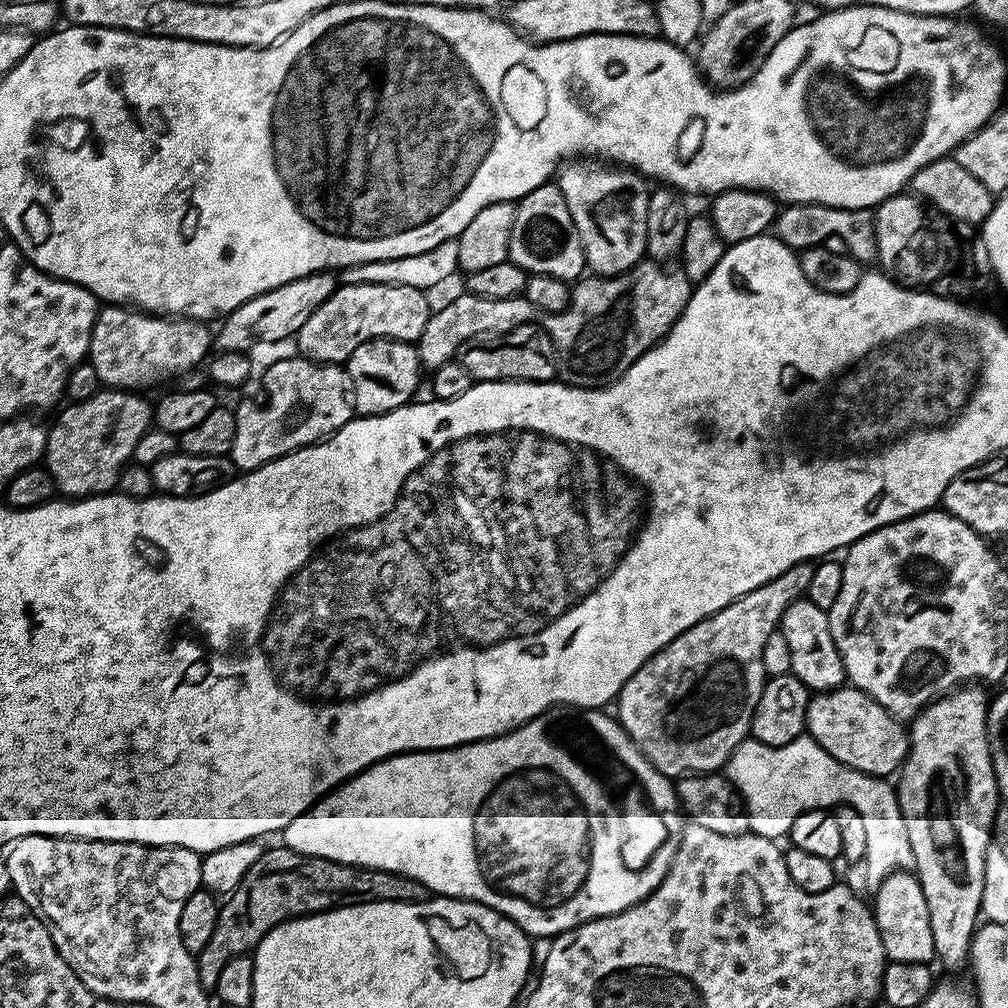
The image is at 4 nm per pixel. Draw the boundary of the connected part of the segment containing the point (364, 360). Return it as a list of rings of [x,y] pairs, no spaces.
[[[406,340],[362,342],[346,361],[346,379],[355,415],[381,416],[409,403],[420,388],[420,372],[422,365],[415,343]]]

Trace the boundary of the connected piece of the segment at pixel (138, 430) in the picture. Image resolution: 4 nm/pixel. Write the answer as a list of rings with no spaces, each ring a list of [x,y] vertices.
[[[101,390],[86,402],[69,403],[48,428],[42,461],[64,498],[103,496],[119,485],[120,471],[132,460],[138,438],[154,424],[154,404],[136,390]]]

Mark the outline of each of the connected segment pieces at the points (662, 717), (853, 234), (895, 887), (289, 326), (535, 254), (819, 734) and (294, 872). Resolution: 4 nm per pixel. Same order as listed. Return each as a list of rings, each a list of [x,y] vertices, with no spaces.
[[[811,560],[790,566],[786,574],[778,574],[770,582],[742,594],[730,606],[702,618],[690,630],[678,634],[662,650],[658,650],[622,686],[614,701],[614,715],[638,750],[666,778],[689,774],[719,773],[732,757],[732,752],[749,739],[754,718],[754,706],[764,689],[762,650],[766,638],[780,627],[784,612],[794,601],[801,599],[810,586],[816,564]]]
[[[789,204],[779,209],[774,225],[776,239],[793,250],[823,245],[831,236],[841,240],[848,255],[868,266],[876,260],[876,221],[870,208],[835,208],[829,204]]]
[[[911,871],[892,872],[875,889],[874,915],[882,938],[885,957],[891,962],[928,964],[935,957],[934,936],[930,934],[930,910],[926,910],[926,894]]]
[[[331,271],[315,272],[297,280],[286,282],[269,292],[250,298],[244,307],[234,309],[223,317],[215,331],[213,345],[221,352],[248,352],[256,344],[274,344],[286,338],[291,339],[300,331],[302,325],[322,302],[326,302],[336,293],[338,280]]]
[[[549,182],[538,186],[516,204],[508,259],[529,274],[550,275],[567,282],[581,279],[586,268],[582,242],[578,238],[574,218],[570,218],[566,198],[562,198],[559,183]]]
[[[841,686],[830,692],[818,692],[809,699],[806,732],[818,742],[818,746],[822,746],[822,750],[826,750],[838,762],[868,776],[891,777],[891,772],[892,775],[899,773],[901,764],[908,757],[908,734],[905,725],[891,716],[878,702],[874,702],[874,698],[851,686]]]
[[[277,846],[265,847],[258,862],[246,870],[246,878],[221,903],[218,926],[206,942],[206,950],[196,956],[196,969],[202,986],[215,989],[222,970],[235,956],[248,956],[283,920],[298,916],[312,916],[315,912],[329,912],[332,908],[345,908],[366,902],[426,902],[429,890],[422,882],[377,868],[358,868],[339,864],[326,858],[298,854],[294,850]]]

